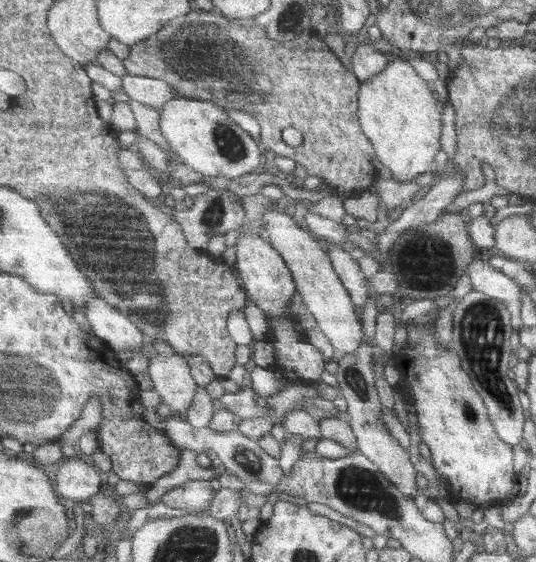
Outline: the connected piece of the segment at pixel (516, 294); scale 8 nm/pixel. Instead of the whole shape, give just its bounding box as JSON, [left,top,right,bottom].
[467,261,520,332]

